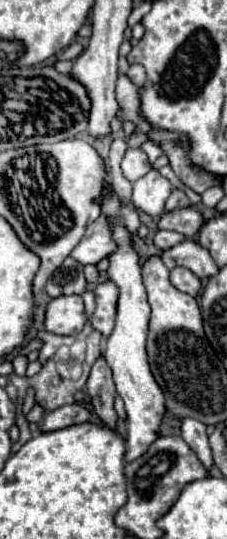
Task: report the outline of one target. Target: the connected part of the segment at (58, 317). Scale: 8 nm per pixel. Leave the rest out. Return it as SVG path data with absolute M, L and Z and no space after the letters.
M60 296L46 308L44 328L52 334L76 336L86 324L86 312L80 296Z

